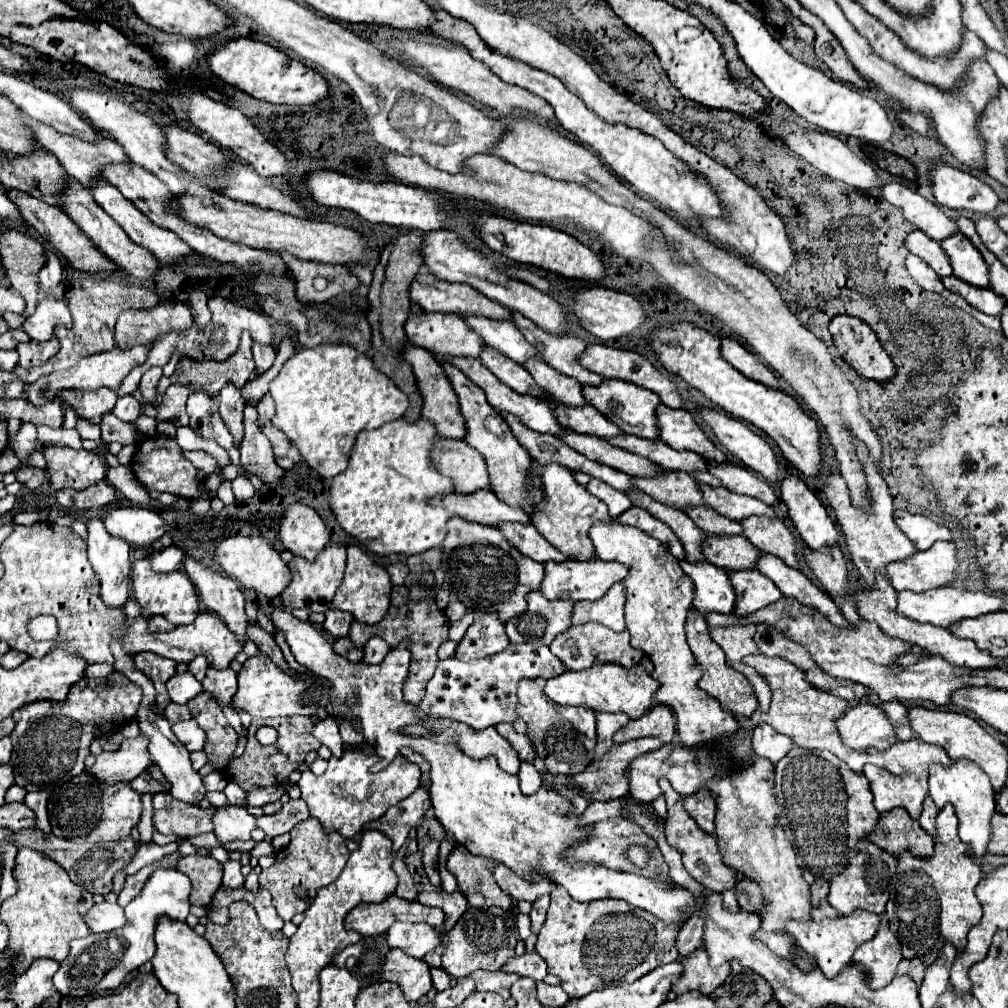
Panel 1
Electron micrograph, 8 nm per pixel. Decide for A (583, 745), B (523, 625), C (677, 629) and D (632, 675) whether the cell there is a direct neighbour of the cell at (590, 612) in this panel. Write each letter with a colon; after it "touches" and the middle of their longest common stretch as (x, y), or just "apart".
A: apart
B: touches (570, 613)
C: touches (624, 604)
D: apart

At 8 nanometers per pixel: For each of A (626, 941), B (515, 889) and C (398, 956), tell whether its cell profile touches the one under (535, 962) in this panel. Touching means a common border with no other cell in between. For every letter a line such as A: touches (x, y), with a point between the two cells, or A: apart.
A: touches (543, 959)
B: apart
C: apart

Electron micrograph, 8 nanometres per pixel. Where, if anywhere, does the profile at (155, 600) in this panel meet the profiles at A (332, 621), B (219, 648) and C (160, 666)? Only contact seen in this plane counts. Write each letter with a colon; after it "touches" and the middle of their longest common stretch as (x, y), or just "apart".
A: apart
B: touches (191, 622)
C: apart

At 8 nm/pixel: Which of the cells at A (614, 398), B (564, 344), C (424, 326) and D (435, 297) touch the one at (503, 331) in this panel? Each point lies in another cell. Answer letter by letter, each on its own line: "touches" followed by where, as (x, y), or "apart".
A: apart
B: touches (525, 338)
C: touches (473, 329)
D: touches (487, 317)

